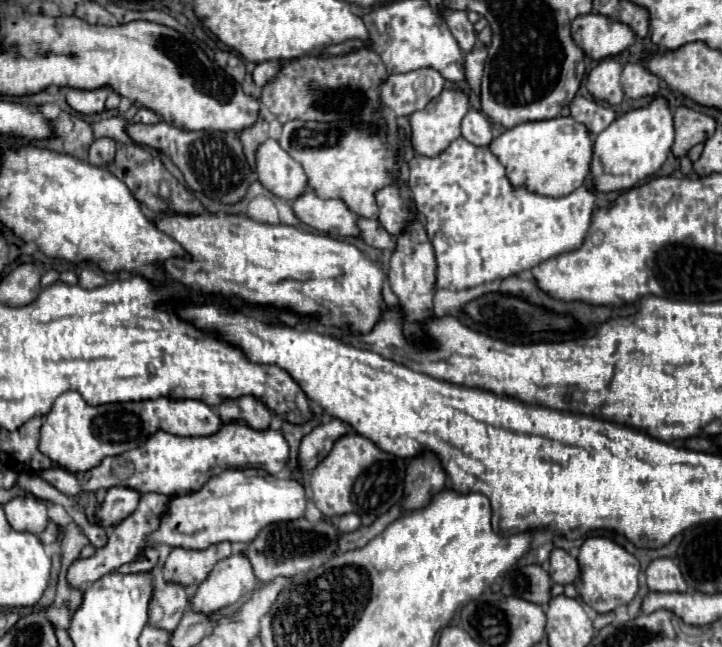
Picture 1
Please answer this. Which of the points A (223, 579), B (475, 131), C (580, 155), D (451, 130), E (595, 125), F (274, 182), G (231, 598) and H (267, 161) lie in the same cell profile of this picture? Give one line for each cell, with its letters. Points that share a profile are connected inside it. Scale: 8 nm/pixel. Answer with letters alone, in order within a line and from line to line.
A G
B
C
D
E
F H

